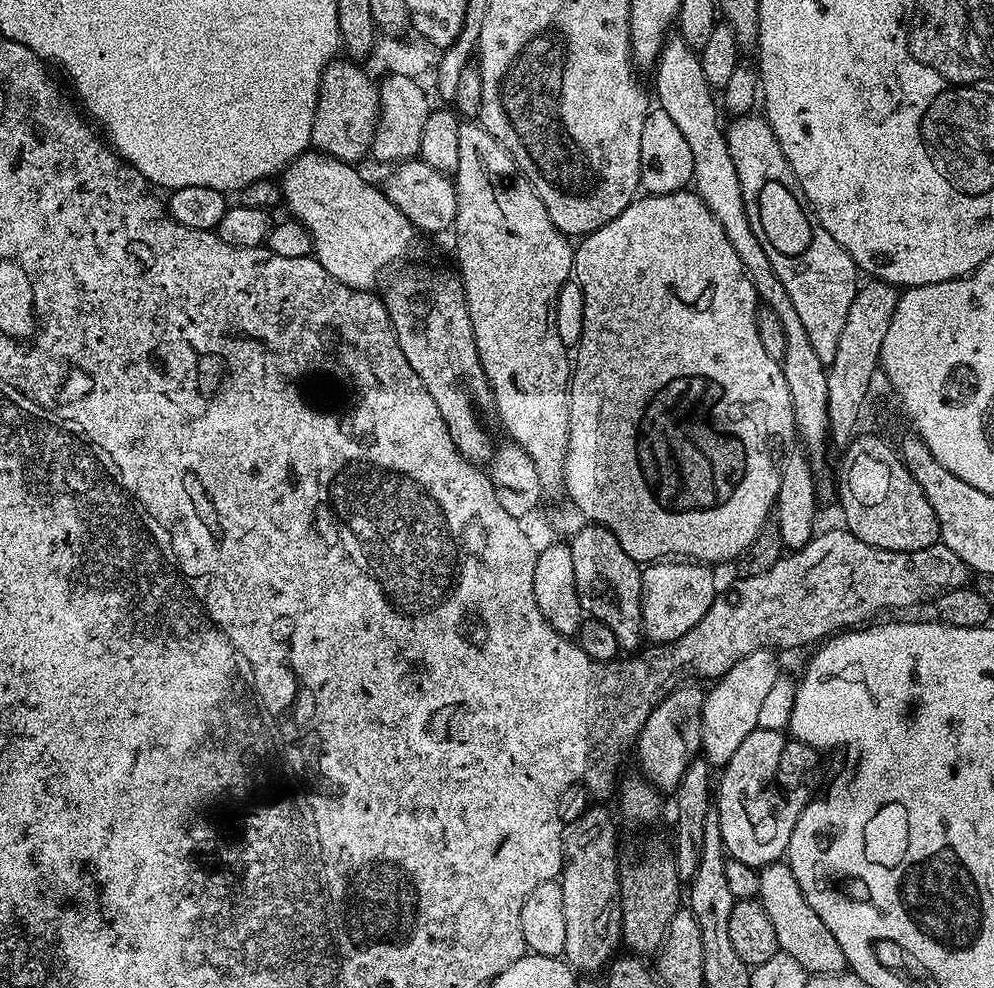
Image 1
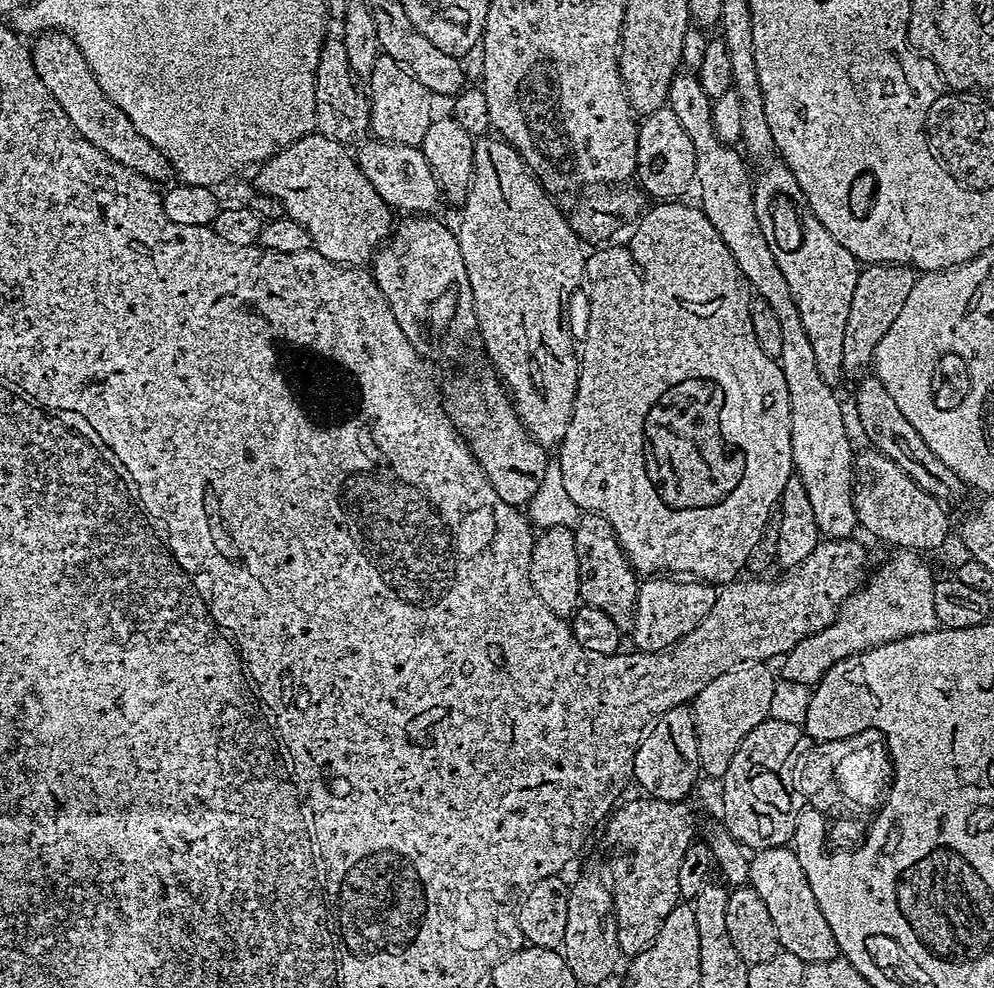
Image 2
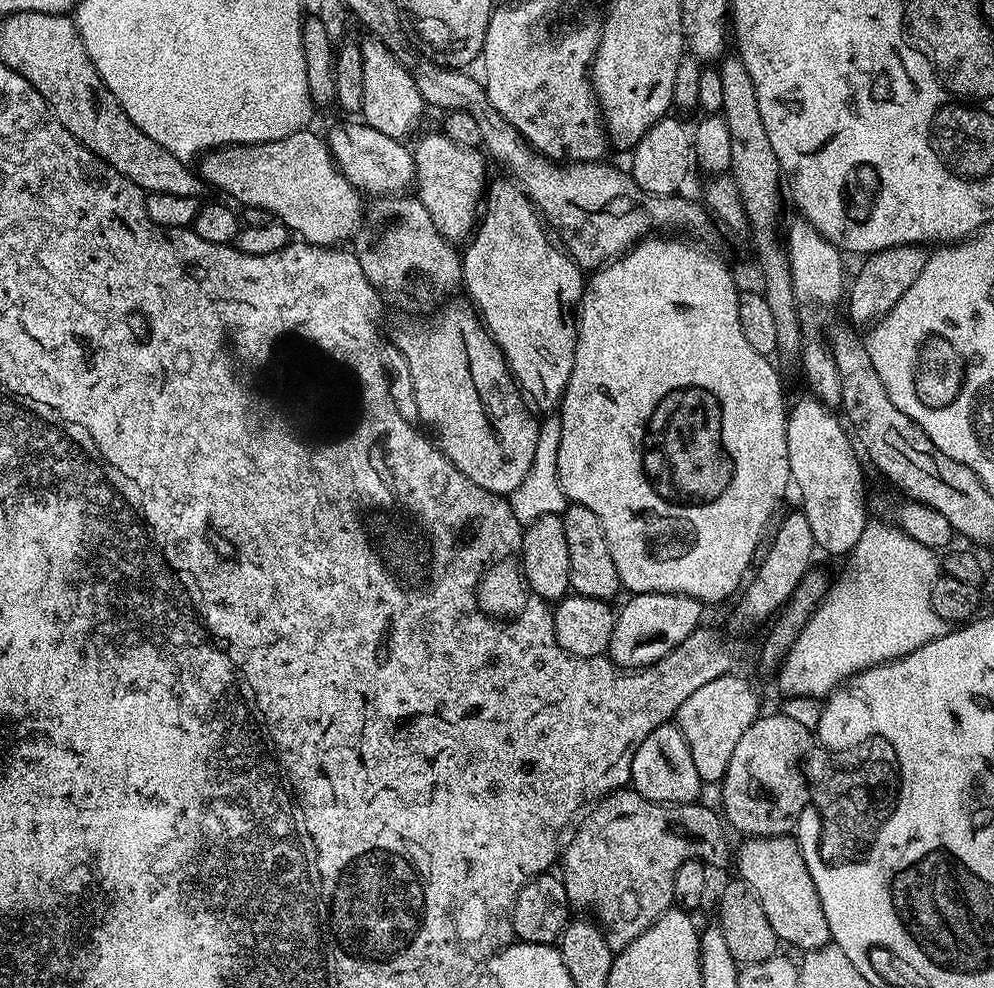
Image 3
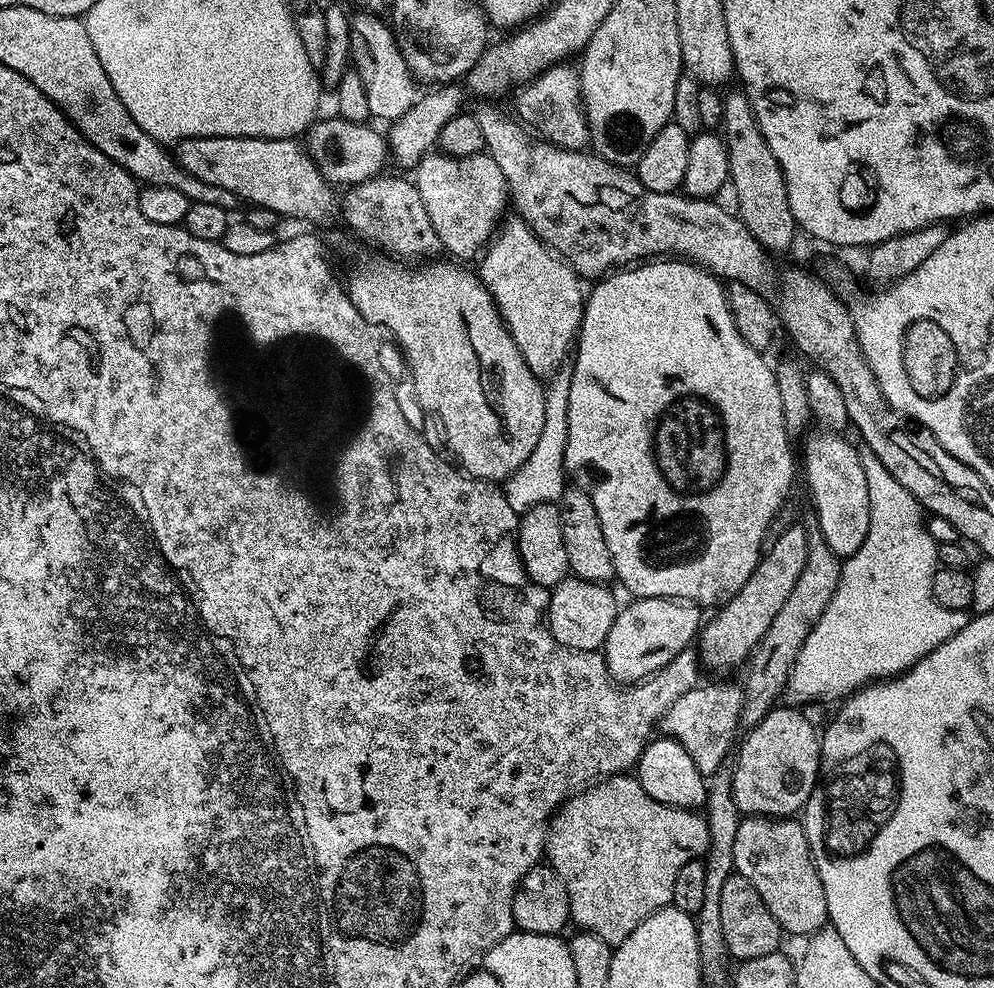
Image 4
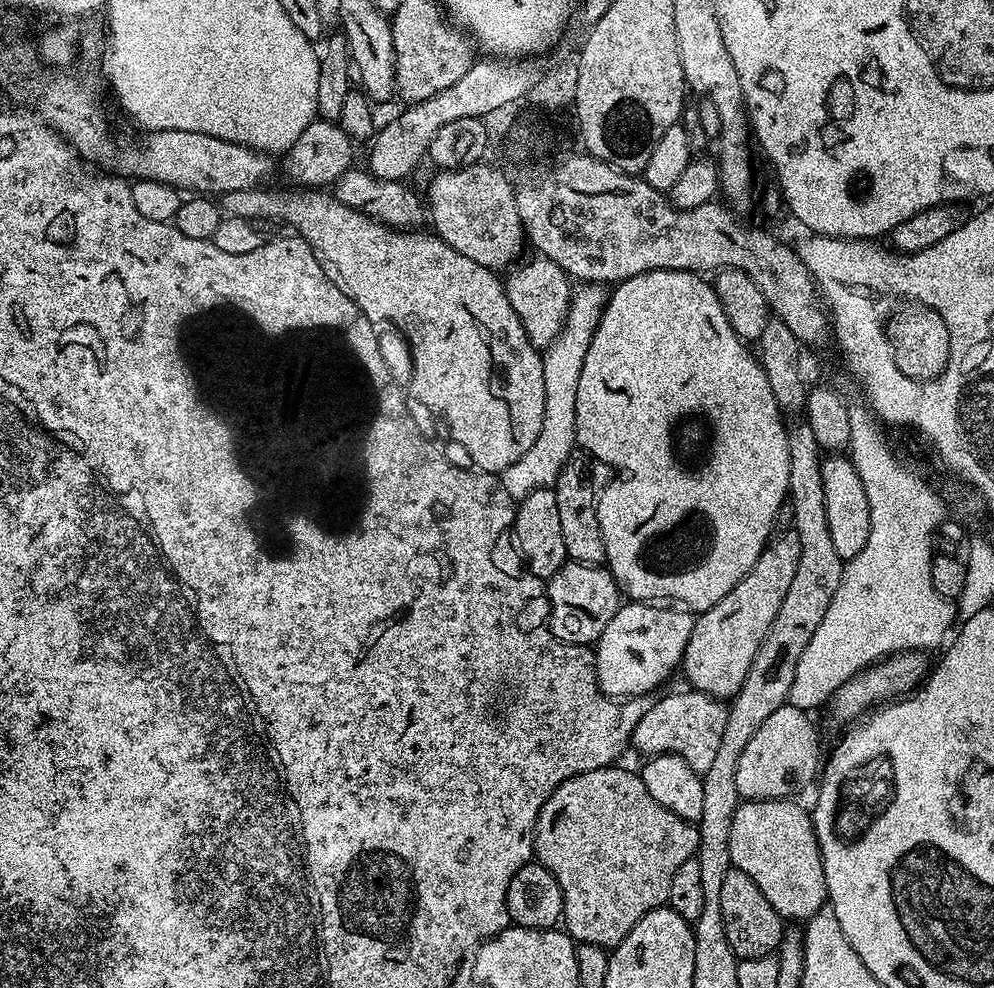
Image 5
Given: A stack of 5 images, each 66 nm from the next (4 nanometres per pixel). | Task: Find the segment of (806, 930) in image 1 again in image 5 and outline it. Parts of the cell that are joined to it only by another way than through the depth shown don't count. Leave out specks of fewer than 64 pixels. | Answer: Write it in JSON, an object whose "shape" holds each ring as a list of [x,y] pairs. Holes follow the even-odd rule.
{"shape":[[[795,799],[787,800],[744,800],[740,802],[733,814],[733,825],[730,826],[730,858],[731,867],[742,870],[754,878],[754,886],[766,894],[766,902],[774,906],[774,910],[785,921],[807,920],[818,915],[825,907],[828,898],[826,874],[822,854],[818,846],[816,831],[812,825],[812,814],[807,807],[796,804]]]}

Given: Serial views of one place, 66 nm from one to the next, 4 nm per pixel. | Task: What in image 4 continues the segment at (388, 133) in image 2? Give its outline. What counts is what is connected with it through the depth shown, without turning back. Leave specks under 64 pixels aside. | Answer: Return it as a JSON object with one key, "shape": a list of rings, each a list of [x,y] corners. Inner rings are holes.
{"shape":[[[357,11],[357,16],[351,17],[352,29],[350,30],[350,58],[354,63],[354,70],[362,78],[362,86],[366,86],[366,99],[370,102],[370,117],[387,122],[395,122],[418,99],[418,81],[408,69],[408,63],[400,47],[396,44],[396,33],[392,31],[380,18],[369,11]]]}

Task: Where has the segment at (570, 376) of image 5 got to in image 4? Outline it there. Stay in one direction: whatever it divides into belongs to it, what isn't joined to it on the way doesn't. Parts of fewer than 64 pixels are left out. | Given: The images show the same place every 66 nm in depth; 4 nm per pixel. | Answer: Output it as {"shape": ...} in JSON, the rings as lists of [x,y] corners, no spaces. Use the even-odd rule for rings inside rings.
{"shape":[[[566,372],[557,373],[545,389],[544,395],[544,420],[542,433],[539,434],[538,443],[531,451],[530,458],[505,481],[504,493],[510,508],[523,514],[534,505],[557,503],[563,499],[566,491],[564,476],[566,469],[564,467],[566,430],[569,429],[567,421],[567,411],[569,410],[569,378],[570,374]]]}

